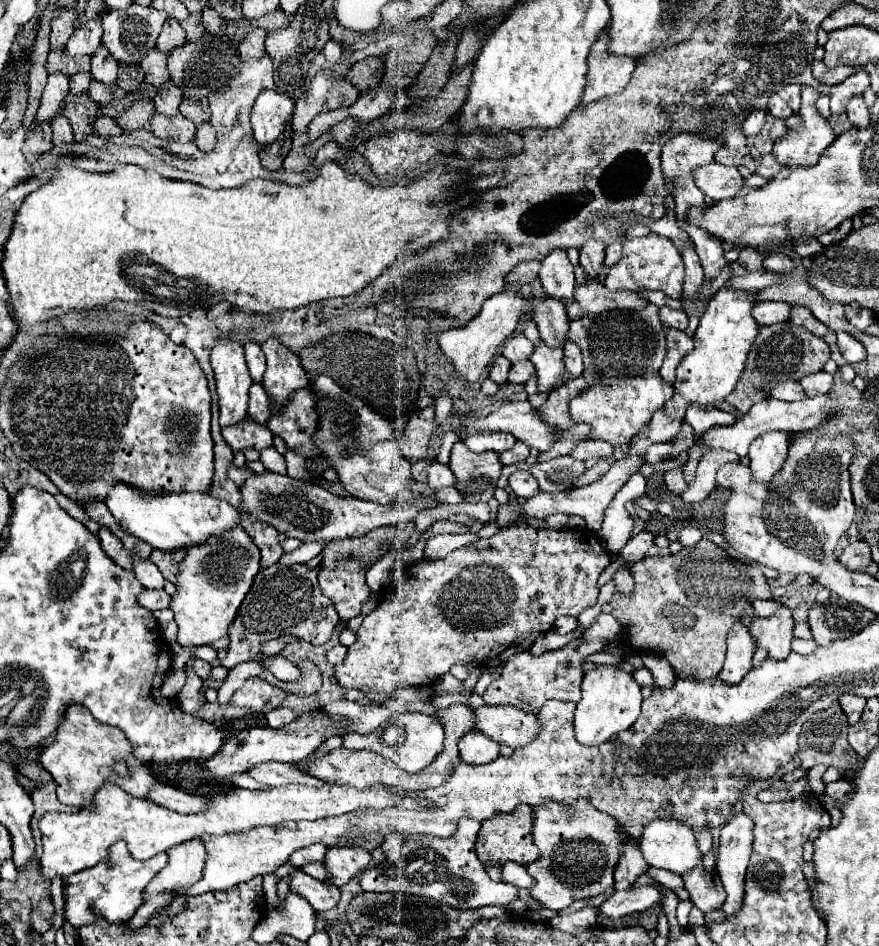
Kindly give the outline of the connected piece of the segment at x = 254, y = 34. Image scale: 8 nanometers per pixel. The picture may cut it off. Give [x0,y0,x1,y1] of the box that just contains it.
[240,27,266,57]

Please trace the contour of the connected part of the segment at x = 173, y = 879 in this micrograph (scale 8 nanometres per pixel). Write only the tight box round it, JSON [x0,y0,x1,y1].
[130,839,204,927]

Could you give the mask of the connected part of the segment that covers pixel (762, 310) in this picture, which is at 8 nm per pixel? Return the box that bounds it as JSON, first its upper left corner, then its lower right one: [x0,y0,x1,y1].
[752,301,790,325]

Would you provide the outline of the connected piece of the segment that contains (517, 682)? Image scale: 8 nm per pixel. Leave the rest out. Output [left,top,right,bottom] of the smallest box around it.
[484,639,608,713]

